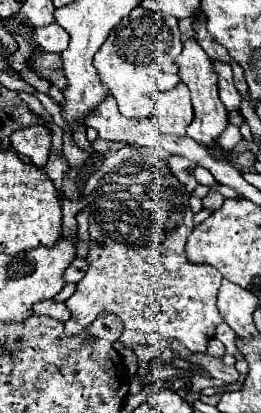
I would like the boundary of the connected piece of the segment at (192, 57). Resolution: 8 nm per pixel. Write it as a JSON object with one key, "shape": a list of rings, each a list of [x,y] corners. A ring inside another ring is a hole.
{"shape":[[[188,39],[184,43],[184,49],[182,53],[176,57],[176,65],[180,69],[180,79],[188,85],[190,89],[190,95],[192,95],[192,107],[194,107],[194,121],[188,125],[188,135],[200,143],[202,147],[206,147],[212,157],[226,157],[226,161],[230,163],[238,163],[238,157],[240,153],[234,153],[234,151],[226,151],[226,149],[220,149],[216,147],[216,141],[220,137],[220,133],[226,129],[228,125],[228,111],[226,107],[222,105],[220,97],[218,97],[218,85],[216,85],[216,73],[212,69],[212,63],[210,63],[210,57],[204,53],[204,49],[196,43],[196,39]]]}

